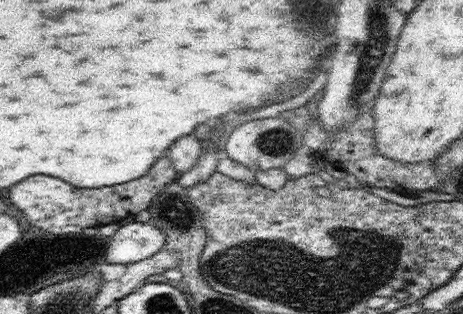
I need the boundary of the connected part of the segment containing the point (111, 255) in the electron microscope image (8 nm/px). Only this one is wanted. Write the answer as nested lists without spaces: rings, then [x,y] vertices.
[[[151,221],[129,222],[120,226],[108,244],[108,263],[133,264],[160,252],[166,243],[165,233]]]

